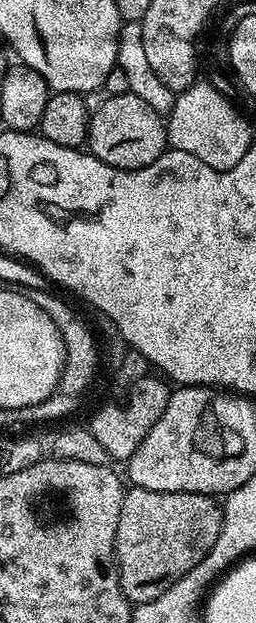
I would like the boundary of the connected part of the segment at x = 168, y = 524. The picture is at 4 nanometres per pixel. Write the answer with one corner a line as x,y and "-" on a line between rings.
135,486
122,495
120,524
116,524
114,552
118,579
132,604
156,600
184,572
192,572
216,544
222,527
222,506
217,497
192,492
152,492

